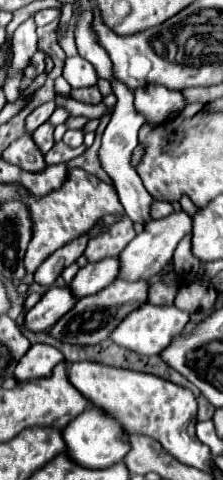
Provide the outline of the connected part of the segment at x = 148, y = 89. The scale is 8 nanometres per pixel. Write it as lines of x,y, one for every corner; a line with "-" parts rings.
149,84
141,90
135,90
135,108
139,114
145,116
147,124
157,126
161,122
177,118
185,108
185,100
177,90

